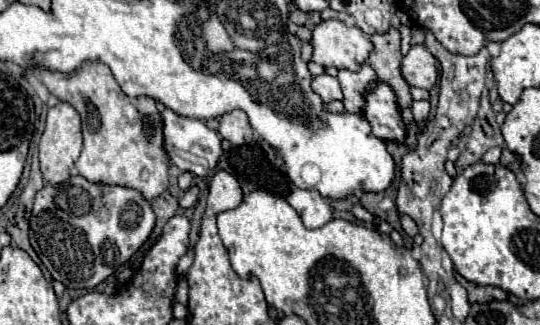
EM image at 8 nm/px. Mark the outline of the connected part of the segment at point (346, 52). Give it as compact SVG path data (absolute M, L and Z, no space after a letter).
M320 21L312 29L312 61L322 67L360 69L372 51L370 39L358 29L342 21Z

